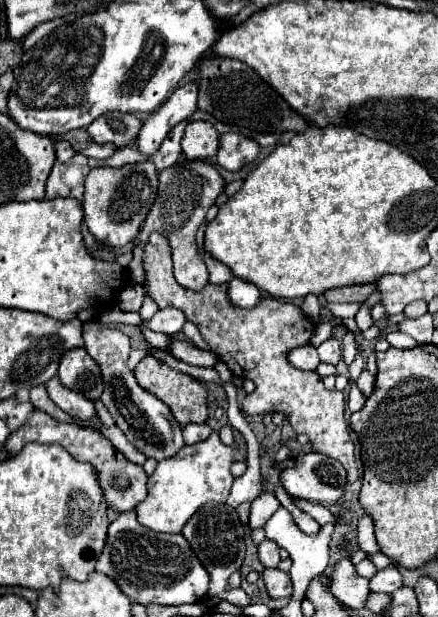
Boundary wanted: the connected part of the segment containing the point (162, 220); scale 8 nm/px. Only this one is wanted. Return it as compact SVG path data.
M183 161L173 167L167 167L159 173L159 197L153 203L141 231L139 231L139 245L147 243L151 233L161 233L169 239L173 249L173 273L181 287L191 291L201 291L209 277L207 267L197 251L195 233L199 225L205 221L209 207L215 199L225 191L225 179L219 175L217 167L211 161Z

